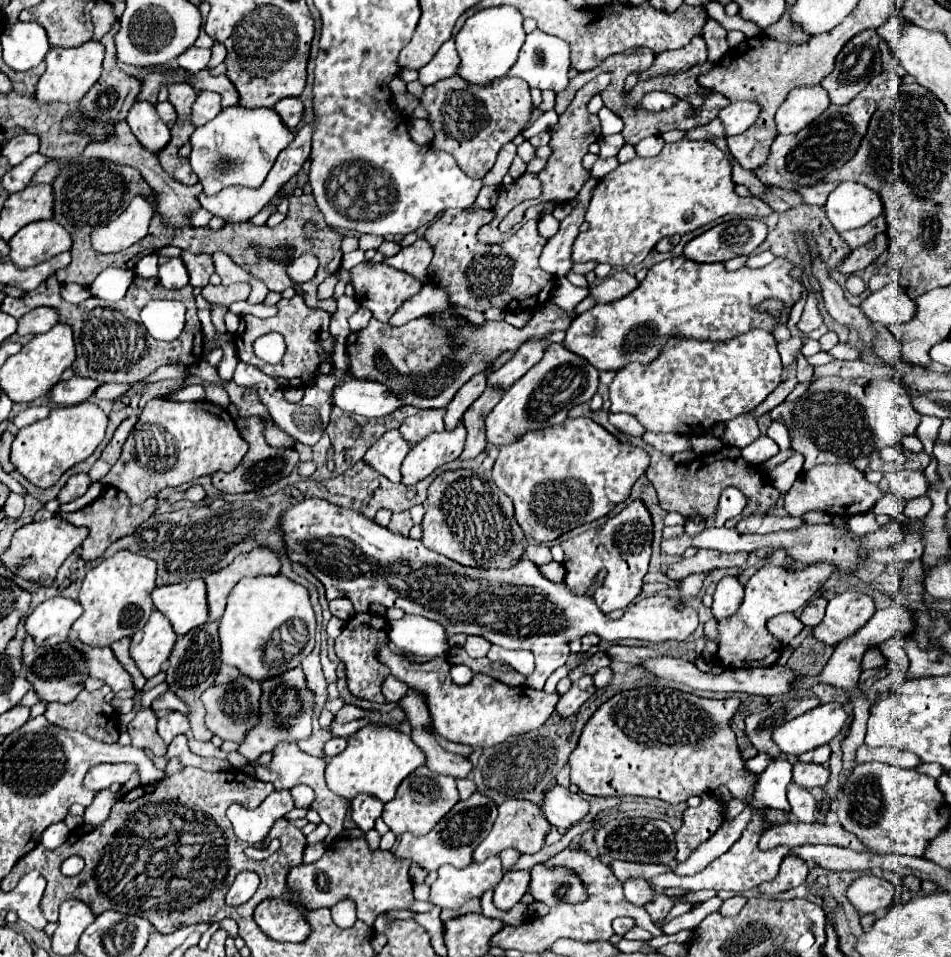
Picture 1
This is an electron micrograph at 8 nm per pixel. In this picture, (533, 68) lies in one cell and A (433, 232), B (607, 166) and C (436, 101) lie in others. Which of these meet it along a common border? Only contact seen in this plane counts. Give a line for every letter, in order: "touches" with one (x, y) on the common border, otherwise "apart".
A: apart
B: apart
C: touches (521, 79)

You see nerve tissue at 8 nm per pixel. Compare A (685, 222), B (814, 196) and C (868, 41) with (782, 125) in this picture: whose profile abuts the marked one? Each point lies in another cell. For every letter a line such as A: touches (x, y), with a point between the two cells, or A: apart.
A: apart
B: apart
C: touches (827, 94)

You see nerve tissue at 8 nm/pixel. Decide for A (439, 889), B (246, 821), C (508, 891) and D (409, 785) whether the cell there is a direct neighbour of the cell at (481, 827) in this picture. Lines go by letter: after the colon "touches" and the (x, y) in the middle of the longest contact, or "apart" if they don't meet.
A: touches (455, 867)
B: apart
C: apart
D: touches (435, 824)

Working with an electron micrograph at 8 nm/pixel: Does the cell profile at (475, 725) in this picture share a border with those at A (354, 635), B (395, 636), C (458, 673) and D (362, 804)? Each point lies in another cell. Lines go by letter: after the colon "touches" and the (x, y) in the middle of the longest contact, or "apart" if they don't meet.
A: touches (379, 660)
B: touches (403, 652)
C: touches (457, 683)
D: apart

